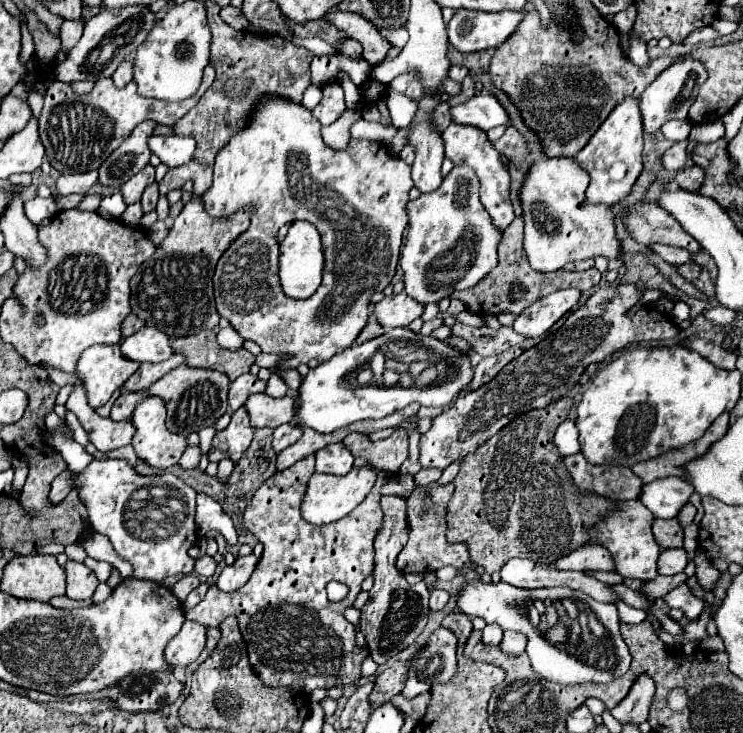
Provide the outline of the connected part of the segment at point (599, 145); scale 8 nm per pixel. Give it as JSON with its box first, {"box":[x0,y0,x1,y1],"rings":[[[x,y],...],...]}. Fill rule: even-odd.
{"box":[575,97,643,205],"rings":[[[625,97],[621,103],[617,103],[617,109],[613,109],[609,117],[601,123],[591,141],[575,155],[575,161],[591,177],[591,183],[587,187],[587,201],[603,205],[615,205],[623,201],[643,169],[641,149],[643,149],[641,109],[637,107],[637,99]]]}

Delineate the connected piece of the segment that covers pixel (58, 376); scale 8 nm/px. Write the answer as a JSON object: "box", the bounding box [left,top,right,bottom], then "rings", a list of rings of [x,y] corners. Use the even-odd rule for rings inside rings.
{"box":[45,367,77,387],"rings":[[[45,367],[47,369],[47,373],[49,373],[49,377],[51,377],[51,381],[53,383],[57,383],[59,387],[63,387],[65,383],[75,383],[77,379],[75,379],[75,373],[65,373],[65,371],[55,371],[53,367]]]}

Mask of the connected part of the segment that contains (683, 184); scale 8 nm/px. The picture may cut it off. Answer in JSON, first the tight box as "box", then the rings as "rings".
{"box":[675,165,705,191],"rings":[[[691,165],[691,167],[685,167],[685,169],[681,169],[681,171],[677,173],[675,183],[677,183],[681,189],[697,191],[697,189],[701,187],[701,183],[703,183],[703,175],[705,175],[705,173],[701,171],[701,167]]]}

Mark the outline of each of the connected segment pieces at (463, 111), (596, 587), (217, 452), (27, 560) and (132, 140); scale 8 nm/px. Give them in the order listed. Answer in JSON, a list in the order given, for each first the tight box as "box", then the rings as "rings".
[{"box":[451,93,509,131],"rings":[[[491,93],[475,95],[467,103],[451,107],[451,117],[461,125],[473,125],[483,131],[489,131],[499,125],[509,125],[509,115],[505,107]]]},{"box":[501,559,619,603],"rings":[[[509,559],[501,569],[501,581],[523,589],[565,585],[571,589],[585,591],[595,601],[603,601],[603,603],[613,603],[619,599],[605,583],[581,571],[557,571],[553,565],[537,563],[531,559]]]},{"box":[209,407,253,461],"rings":[[[239,407],[233,413],[231,423],[223,431],[215,433],[209,451],[209,461],[221,461],[223,457],[239,461],[243,451],[249,447],[251,439],[253,439],[253,427],[249,423],[249,415],[245,413],[243,407]]]},{"box":[1,555,65,601],"rings":[[[17,555],[5,567],[1,577],[1,589],[19,599],[49,601],[55,595],[65,595],[65,569],[57,563],[55,555]]]},{"box":[99,121,157,187],"rings":[[[143,121],[139,123],[133,133],[105,159],[105,163],[99,167],[99,183],[121,187],[127,179],[131,179],[135,173],[139,173],[151,157],[147,139],[153,135],[157,123]]]}]

